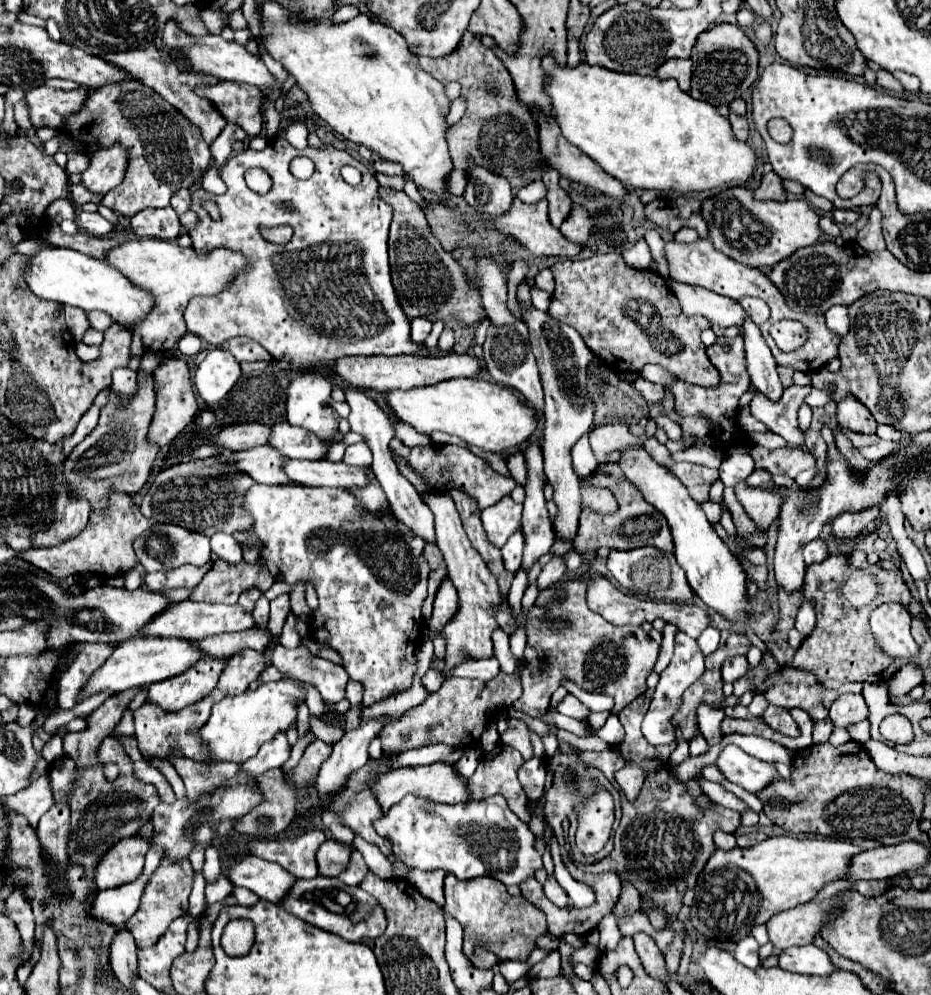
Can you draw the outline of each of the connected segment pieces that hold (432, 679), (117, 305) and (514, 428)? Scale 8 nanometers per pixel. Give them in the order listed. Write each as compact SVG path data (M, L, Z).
M433 670L433 674L429 672L429 678L423 678L423 684L425 684L425 688L427 688L429 692L435 692L435 690L439 690L439 688L441 688L443 680L445 680L445 678L443 678L443 674Z
M55 246L39 248L37 254L29 258L29 264L23 272L23 280L27 282L29 290L43 300L71 304L83 310L103 310L117 324L123 326L129 326L145 318L153 306L151 294L133 286L119 270L111 268L107 262L101 262L97 258L85 256L69 248L55 248Z
M451 378L437 382L435 386L389 390L385 402L399 422L413 426L421 434L431 436L433 432L445 432L493 454L503 454L523 444L537 426L535 410L531 410L513 390L477 378Z

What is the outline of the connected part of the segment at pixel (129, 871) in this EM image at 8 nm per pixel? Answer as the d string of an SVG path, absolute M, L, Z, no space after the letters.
M135 836L135 838L125 838L123 842L117 842L99 862L99 870L95 872L95 882L99 890L107 888L117 888L127 882L133 882L139 878L143 872L145 864L145 854L149 850L147 838Z

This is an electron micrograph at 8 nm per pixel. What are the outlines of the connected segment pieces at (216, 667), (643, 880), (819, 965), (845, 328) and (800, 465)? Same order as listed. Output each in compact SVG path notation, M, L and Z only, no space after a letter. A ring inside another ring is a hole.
M203 658L183 674L167 678L167 682L155 682L149 686L147 702L159 706L161 710L175 712L181 710L211 692L219 680L225 660Z
M665 768L649 774L641 794L633 802L621 796L623 818L615 832L615 850L609 858L603 858L599 864L593 864L593 868L587 870L617 870L621 882L631 882L641 892L641 898L651 898L657 906L663 906L671 922L677 916L683 890L689 886L687 882L691 880L691 888L695 886L697 874L703 870L705 862L715 850L713 830L721 828L725 832L735 832L739 828L739 812L723 808L715 802L701 808L695 802L701 794L703 788L697 778L677 782L669 778ZM659 814L665 814L669 822L655 822Z
M815 944L807 946L793 946L781 952L779 956L779 968L787 972L807 974L807 976L827 976L839 970L829 954L823 948L817 948Z
M833 306L825 312L825 322L827 322L827 328L833 332L833 334L839 334L841 338L847 336L849 332L849 316L847 316L847 308L843 306Z
M761 446L749 448L751 456L755 458L755 468L765 468L771 474L785 472L791 478L797 476L801 470L815 468L815 456L805 448L779 448L779 450L767 450Z

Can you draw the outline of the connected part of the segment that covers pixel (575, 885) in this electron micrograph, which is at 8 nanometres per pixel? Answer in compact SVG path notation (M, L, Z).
M555 842L555 848L551 848L551 854L553 854L553 862L555 862L555 878L557 878L559 886L571 898L571 906L573 908L587 908L587 906L595 904L595 890L591 890L591 886L587 886L583 882L573 880L571 874L567 872L567 868L563 866L557 842Z

